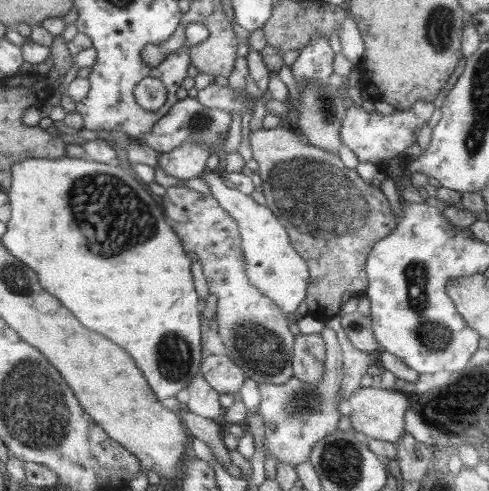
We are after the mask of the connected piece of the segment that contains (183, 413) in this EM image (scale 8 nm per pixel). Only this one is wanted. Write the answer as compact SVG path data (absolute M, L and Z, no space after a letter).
M181 404L176 411L183 418L186 428L190 431L189 435L205 442L211 451L216 453L220 464L231 462L230 450L226 448L222 438L224 427L220 426L217 420L194 414L188 407Z

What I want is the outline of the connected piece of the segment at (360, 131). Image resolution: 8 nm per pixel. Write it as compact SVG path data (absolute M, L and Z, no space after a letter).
M420 100L410 108L385 115L370 106L357 106L352 103L347 108L346 116L339 130L341 142L354 152L359 162L372 162L372 164L385 168L389 160L398 158L406 166L408 160L402 156L409 146L417 142L414 132L418 132L426 122L429 122L434 110L436 108L432 102Z

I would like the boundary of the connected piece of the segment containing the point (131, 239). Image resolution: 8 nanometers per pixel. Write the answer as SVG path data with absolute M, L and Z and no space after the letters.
M27 157L19 160L11 168L11 187L7 193L11 214L8 220L6 233L1 237L2 245L12 257L16 257L26 268L33 271L44 291L54 296L66 309L80 320L90 330L96 330L110 338L121 346L136 362L140 368L148 386L153 390L159 401L165 398L172 398L180 392L199 375L202 364L203 351L200 341L200 312L198 312L198 294L194 290L194 280L192 280L191 265L192 260L183 250L180 239L170 225L162 206L159 206L152 193L139 179L138 175L130 168L115 164L104 164L85 158L73 157Z

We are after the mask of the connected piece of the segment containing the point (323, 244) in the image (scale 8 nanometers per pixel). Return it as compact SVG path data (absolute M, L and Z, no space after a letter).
M283 127L270 130L257 129L248 136L253 159L257 162L258 178L263 187L264 204L286 228L290 243L298 255L306 262L310 272L308 290L306 290L307 314L320 322L327 322L338 314L342 306L342 297L346 292L363 295L366 292L368 277L365 272L367 257L372 248L397 228L388 199L378 187L370 187L356 169L350 169L342 163L338 153L322 150L304 141L304 136L293 133Z

